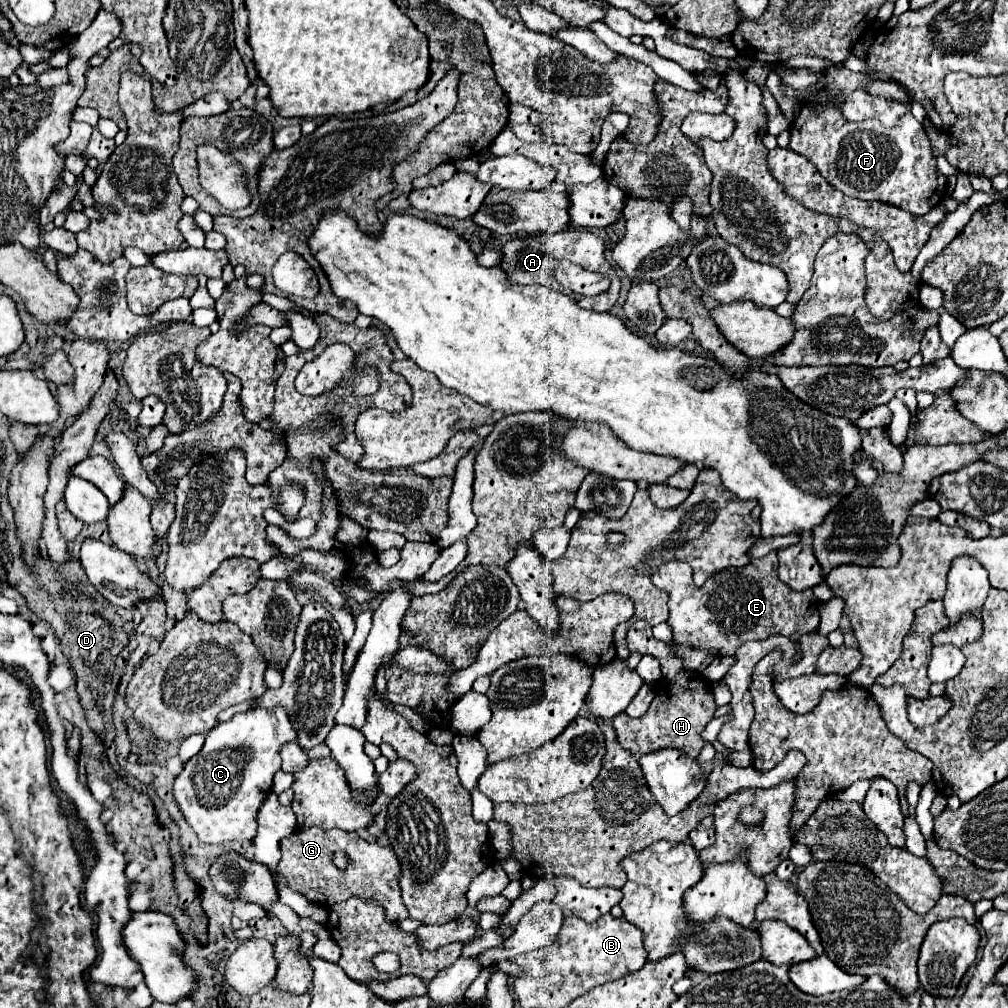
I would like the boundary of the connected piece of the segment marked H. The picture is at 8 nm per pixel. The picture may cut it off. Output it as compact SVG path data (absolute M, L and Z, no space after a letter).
M636 621L628 629L626 645L630 647L630 651L638 651L642 655L646 653L654 655L662 665L662 679L656 683L658 697L654 697L646 715L632 719L630 715L620 713L614 717L614 729L616 729L618 743L636 757L642 753L652 753L658 749L672 747L696 759L706 743L702 739L702 731L708 725L708 721L714 719L714 713L718 707L714 701L710 683L700 673L684 667L682 659L676 655L674 643L664 643L664 641L654 639L652 627L646 621Z

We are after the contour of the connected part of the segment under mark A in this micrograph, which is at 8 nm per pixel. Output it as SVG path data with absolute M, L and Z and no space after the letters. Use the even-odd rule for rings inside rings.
M562 231L562 233L526 235L522 239L514 239L514 241L504 245L502 261L500 261L498 267L506 273L506 277L512 283L518 283L518 285L540 283L540 285L562 291L560 283L554 277L554 269L562 259L566 259L570 263L576 263L576 265L584 267L586 271L596 271L596 273L610 279L610 289L604 291L602 295L594 297L594 311L610 311L610 307L616 303L618 293L620 293L620 279L618 279L614 267L604 259L604 241L600 237L596 237L594 233L588 233L588 231ZM514 245L518 245L518 247L514 249Z

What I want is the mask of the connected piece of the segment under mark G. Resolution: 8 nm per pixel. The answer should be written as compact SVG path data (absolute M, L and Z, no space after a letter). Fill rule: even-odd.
M310 827L310 829L298 829L294 835L286 837L286 841L282 841L280 849L282 849L282 859L278 863L278 877L284 879L292 891L302 893L310 903L316 903L320 907L332 907L336 903L350 899L350 897L362 897L362 899L378 901L386 909L388 921L402 921L408 917L408 911L402 905L400 887L398 887L400 863L398 863L398 857L394 855L394 851L390 847L382 847L378 843L368 843L358 833L344 833L342 829L324 831L318 827ZM338 851L348 855L348 867L346 869L336 867L332 861L332 855Z

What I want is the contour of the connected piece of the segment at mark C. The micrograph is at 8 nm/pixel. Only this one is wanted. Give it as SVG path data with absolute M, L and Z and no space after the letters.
M282 707L238 713L206 735L204 747L184 765L172 787L174 801L200 841L250 841L256 835L258 807L270 795L272 777L280 769L280 745L294 739L296 733Z

